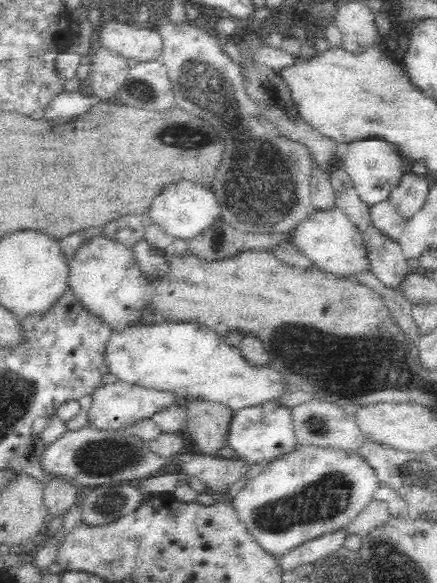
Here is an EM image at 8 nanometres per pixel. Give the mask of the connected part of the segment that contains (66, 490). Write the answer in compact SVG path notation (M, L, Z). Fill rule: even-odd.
M52 474L44 491L45 503L50 509L49 517L69 511L79 505L79 485L61 474Z

